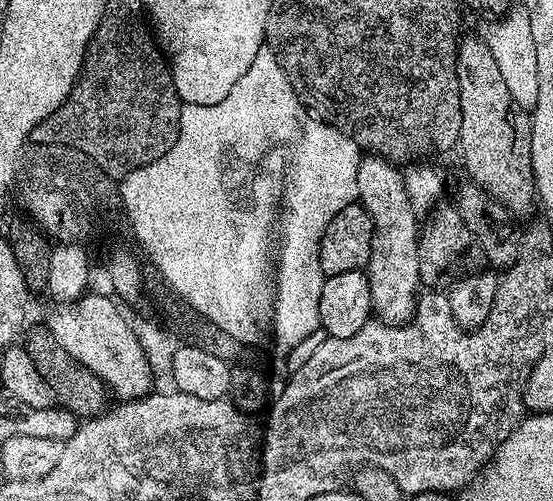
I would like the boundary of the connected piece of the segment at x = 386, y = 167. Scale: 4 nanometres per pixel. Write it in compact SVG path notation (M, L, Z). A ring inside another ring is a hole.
M365 155L358 166L358 200L364 209L372 215L374 238L372 253L366 269L370 290L372 291L372 310L375 319L386 324L406 324L416 313L416 301L421 291L420 271L418 270L418 246L420 245L421 225L416 224L418 214L412 209L410 194L406 194L406 182L403 171L380 156Z

